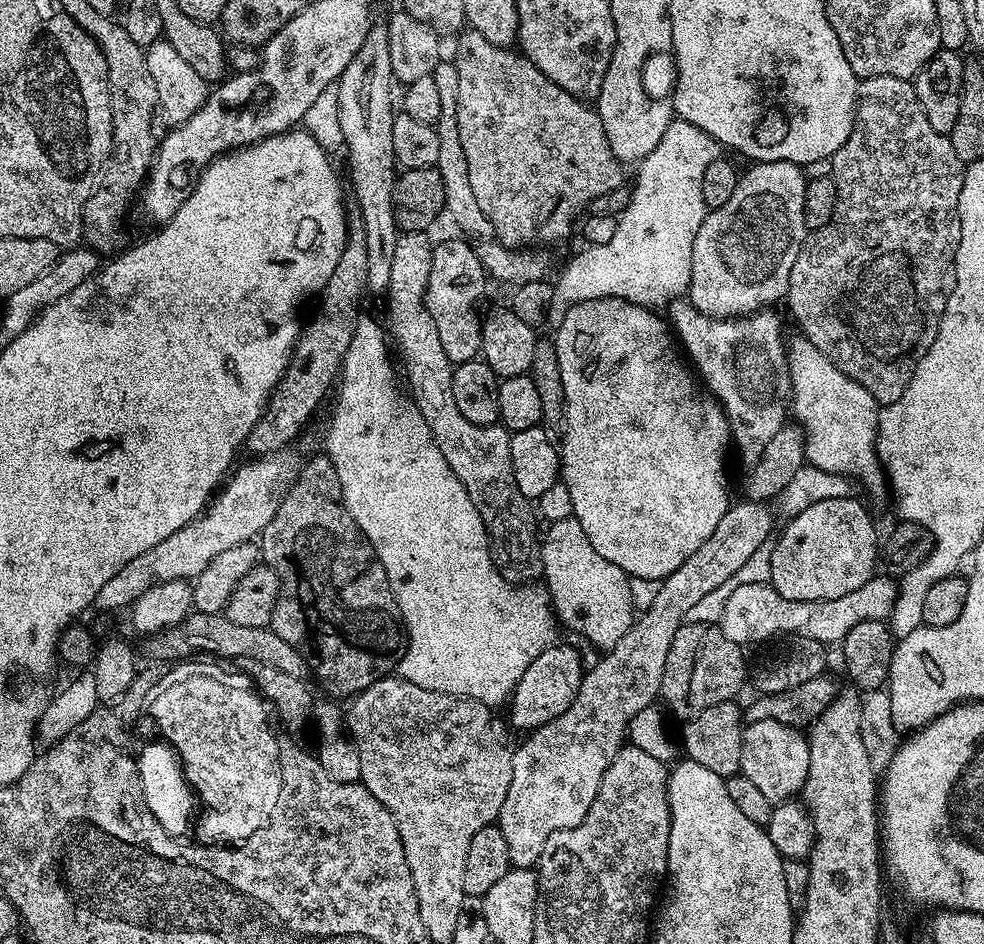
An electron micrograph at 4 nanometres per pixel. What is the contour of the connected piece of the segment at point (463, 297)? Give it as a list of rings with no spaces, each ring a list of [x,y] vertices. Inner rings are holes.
[[[459,239],[453,244],[437,243],[433,247],[430,282],[424,295],[430,318],[434,318],[434,326],[438,326],[438,339],[442,341],[446,358],[450,358],[453,366],[470,362],[481,355],[482,316],[481,313],[476,313],[476,303],[483,298],[484,287],[490,284],[476,248],[467,239]]]

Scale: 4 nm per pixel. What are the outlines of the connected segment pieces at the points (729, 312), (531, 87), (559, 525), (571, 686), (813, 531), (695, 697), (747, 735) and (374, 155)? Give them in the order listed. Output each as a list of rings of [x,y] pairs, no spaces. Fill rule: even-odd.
[[[785,160],[774,162],[756,162],[751,165],[752,172],[744,172],[738,186],[734,186],[734,195],[730,197],[730,202],[726,206],[711,209],[705,215],[702,226],[694,238],[694,250],[692,251],[692,261],[690,262],[690,286],[686,293],[687,299],[695,306],[699,312],[707,316],[719,316],[721,318],[735,318],[738,316],[749,316],[752,312],[768,310],[773,307],[775,300],[783,301],[788,295],[788,283],[790,282],[790,270],[794,262],[800,256],[800,251],[804,248],[806,233],[809,231],[805,222],[805,202],[806,186],[808,185],[807,175],[804,176],[805,169],[798,164],[791,164]]]
[[[471,30],[465,31],[456,42],[454,63],[458,70],[458,110],[456,111],[458,138],[462,138],[462,154],[466,154],[466,170],[470,174],[470,186],[474,186],[474,198],[482,209],[482,214],[486,214],[486,218],[490,218],[496,231],[496,240],[507,248],[536,250],[541,246],[546,246],[542,244],[556,244],[559,240],[566,239],[571,234],[576,219],[578,219],[577,224],[581,219],[580,211],[582,214],[592,199],[610,194],[611,191],[623,185],[626,180],[623,170],[620,169],[623,168],[622,161],[610,150],[610,142],[606,142],[606,130],[602,130],[600,113],[585,101],[566,94],[566,90],[562,90],[562,86],[550,82],[550,78],[546,78],[546,74],[542,74],[542,70],[538,70],[538,66],[534,66],[534,62],[527,60],[523,54],[517,54],[511,47],[499,48],[494,42],[486,42],[486,38],[482,34]]]
[[[575,517],[551,524],[546,530],[541,539],[541,567],[559,623],[590,639],[600,650],[614,647],[636,620],[630,578],[594,550]]]
[[[553,643],[530,666],[526,666],[526,674],[516,683],[516,689],[511,694],[510,705],[512,704],[512,724],[516,728],[531,730],[558,718],[570,702],[578,694],[578,686],[582,682],[586,671],[586,664],[580,661],[580,652],[571,648],[568,644]]]
[[[851,495],[826,498],[806,506],[787,521],[784,533],[775,537],[770,551],[770,583],[782,598],[829,600],[858,590],[877,571],[878,540],[872,516]]]
[[[685,622],[681,624],[670,654],[666,654],[666,670],[662,670],[660,696],[676,712],[695,714],[727,700],[735,701],[744,684],[744,652],[739,644],[722,634],[719,623]]]
[[[774,719],[751,721],[743,732],[739,762],[741,775],[749,778],[773,804],[783,803],[803,791],[809,776],[807,737],[799,729]]]
[[[374,26],[366,34],[366,42],[358,54],[342,70],[334,91],[338,98],[338,118],[342,122],[344,148],[352,170],[352,186],[356,190],[355,203],[366,226],[366,278],[368,292],[387,293],[394,249],[401,231],[396,226],[392,195],[398,177],[394,158],[394,109],[392,109],[394,77],[390,66],[390,42],[384,26]]]

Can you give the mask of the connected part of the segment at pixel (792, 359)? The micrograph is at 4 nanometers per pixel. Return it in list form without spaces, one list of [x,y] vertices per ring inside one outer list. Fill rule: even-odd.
[[[797,334],[791,337],[788,348],[788,373],[792,379],[792,391],[790,393],[790,412],[795,423],[802,429],[802,439],[804,441],[804,458],[811,467],[847,476],[849,481],[861,480],[866,487],[872,488],[879,480],[882,480],[882,465],[880,457],[876,453],[876,435],[880,425],[881,405],[866,390],[866,386],[858,386],[858,382],[851,380],[814,342],[810,342],[807,336]]]

